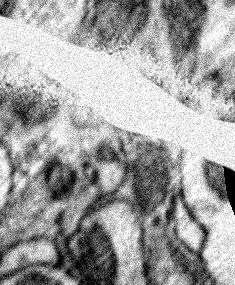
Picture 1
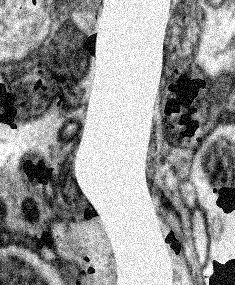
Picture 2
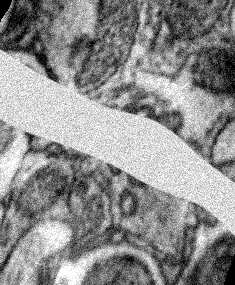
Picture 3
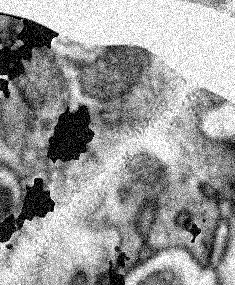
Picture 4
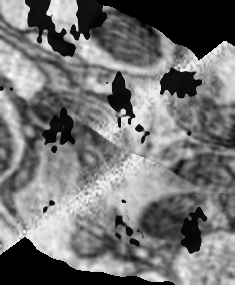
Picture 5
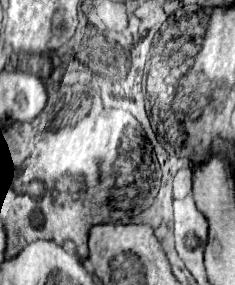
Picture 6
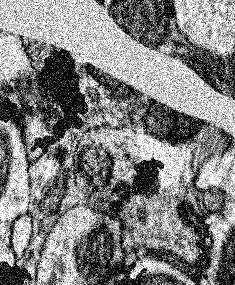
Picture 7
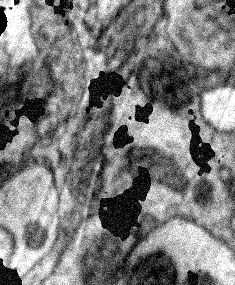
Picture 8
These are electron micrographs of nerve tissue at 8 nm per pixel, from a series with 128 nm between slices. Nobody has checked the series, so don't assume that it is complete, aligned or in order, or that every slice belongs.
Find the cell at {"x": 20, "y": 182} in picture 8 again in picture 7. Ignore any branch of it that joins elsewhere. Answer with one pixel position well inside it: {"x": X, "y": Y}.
{"x": 21, "y": 229}

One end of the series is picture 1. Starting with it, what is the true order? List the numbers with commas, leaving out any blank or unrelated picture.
1, 3, 7, 5, 2, 4, 6, 8

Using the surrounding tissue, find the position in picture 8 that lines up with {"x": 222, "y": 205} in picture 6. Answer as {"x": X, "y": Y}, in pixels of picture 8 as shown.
{"x": 0, "y": 195}

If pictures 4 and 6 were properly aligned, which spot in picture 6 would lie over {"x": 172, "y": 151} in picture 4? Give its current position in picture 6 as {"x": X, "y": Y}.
{"x": 47, "y": 161}

